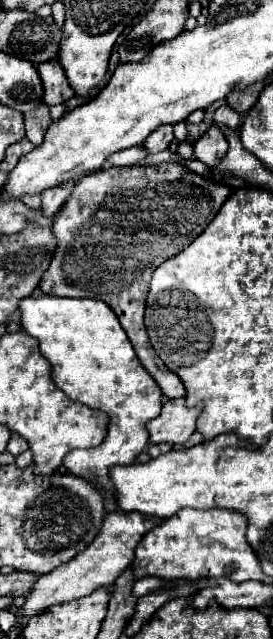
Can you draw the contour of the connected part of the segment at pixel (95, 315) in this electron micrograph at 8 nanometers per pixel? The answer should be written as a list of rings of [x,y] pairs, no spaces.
[[[28,296],[20,300],[20,326],[38,338],[40,354],[52,366],[52,380],[68,398],[112,416],[104,442],[96,448],[74,450],[64,458],[64,466],[92,482],[100,482],[112,494],[108,470],[114,464],[134,464],[136,454],[148,444],[146,422],[162,408],[162,392],[154,378],[140,364],[114,310],[98,298],[58,298]]]

